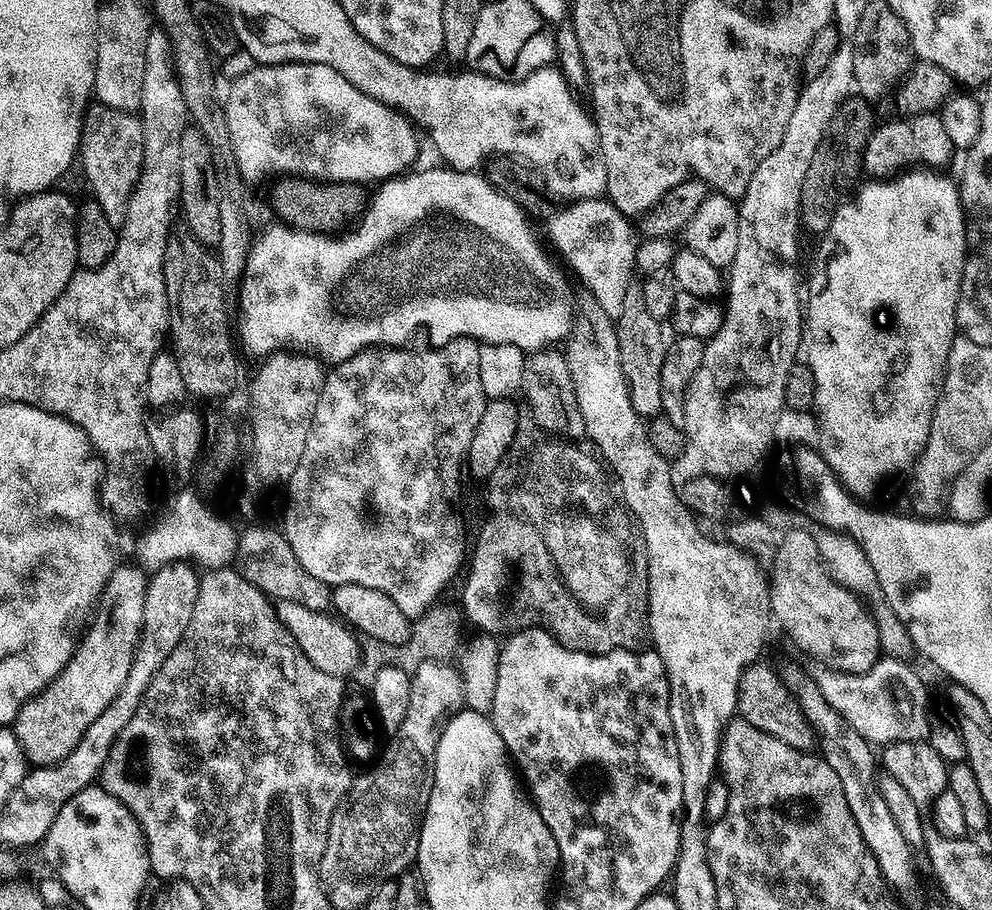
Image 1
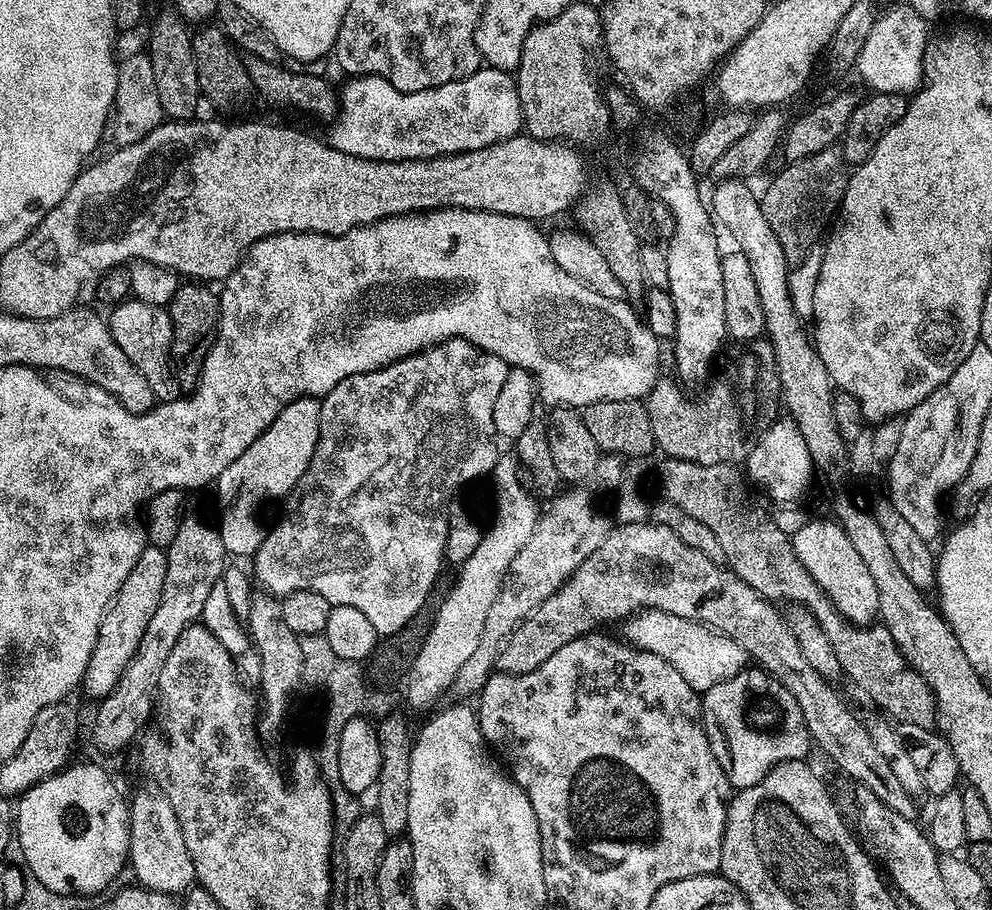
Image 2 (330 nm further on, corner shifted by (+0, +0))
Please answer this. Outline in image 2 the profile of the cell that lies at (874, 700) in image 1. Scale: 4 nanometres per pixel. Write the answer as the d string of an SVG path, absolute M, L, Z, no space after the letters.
M645 608L623 621L623 639L631 644L633 648L641 652L658 654L658 658L666 658L695 692L701 694L718 686L726 678L734 678L749 663L748 653L738 646L729 636L723 636L714 628L700 623L699 620L687 620L678 614L663 612L657 608Z

